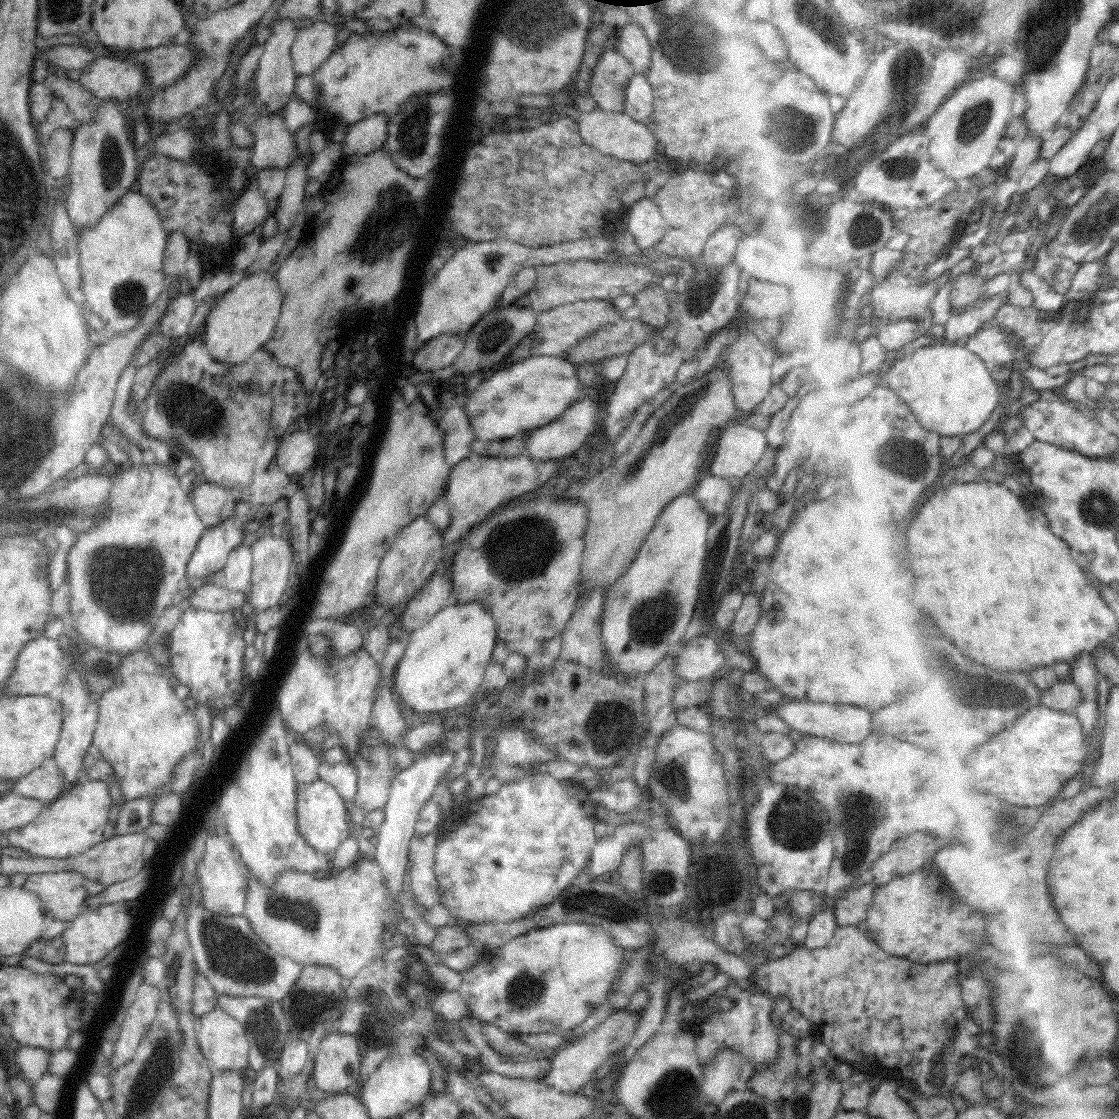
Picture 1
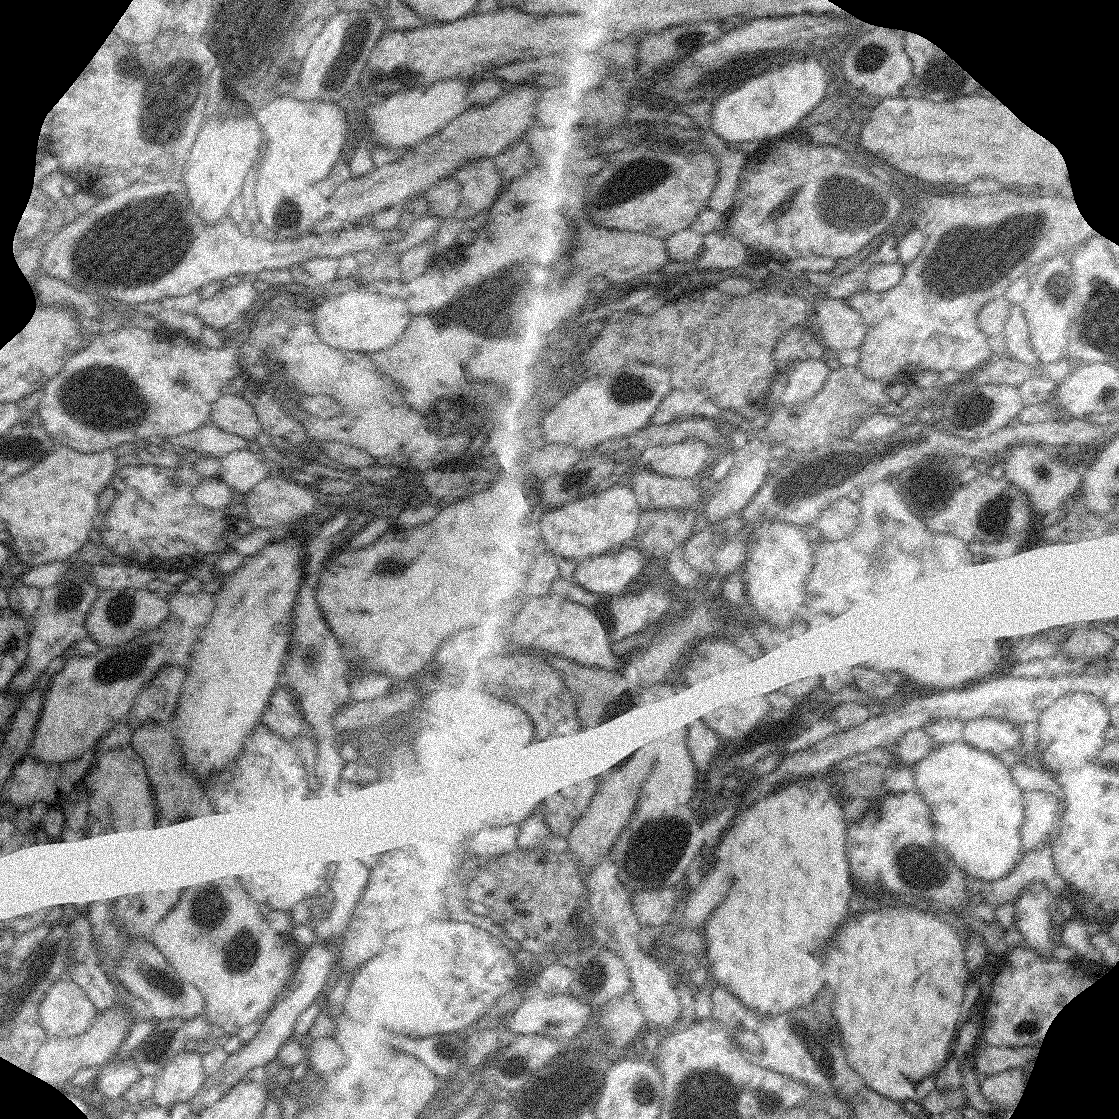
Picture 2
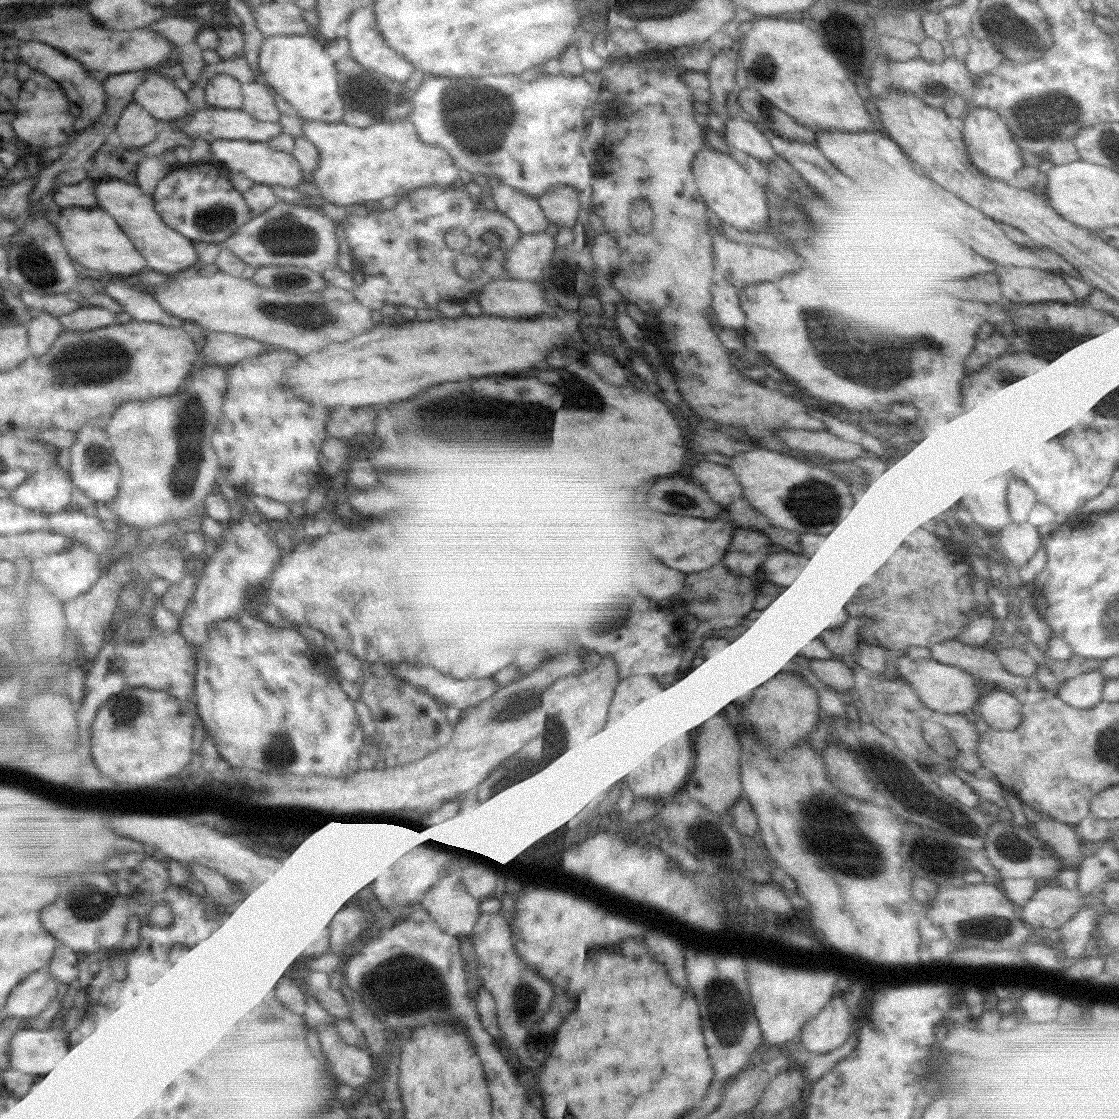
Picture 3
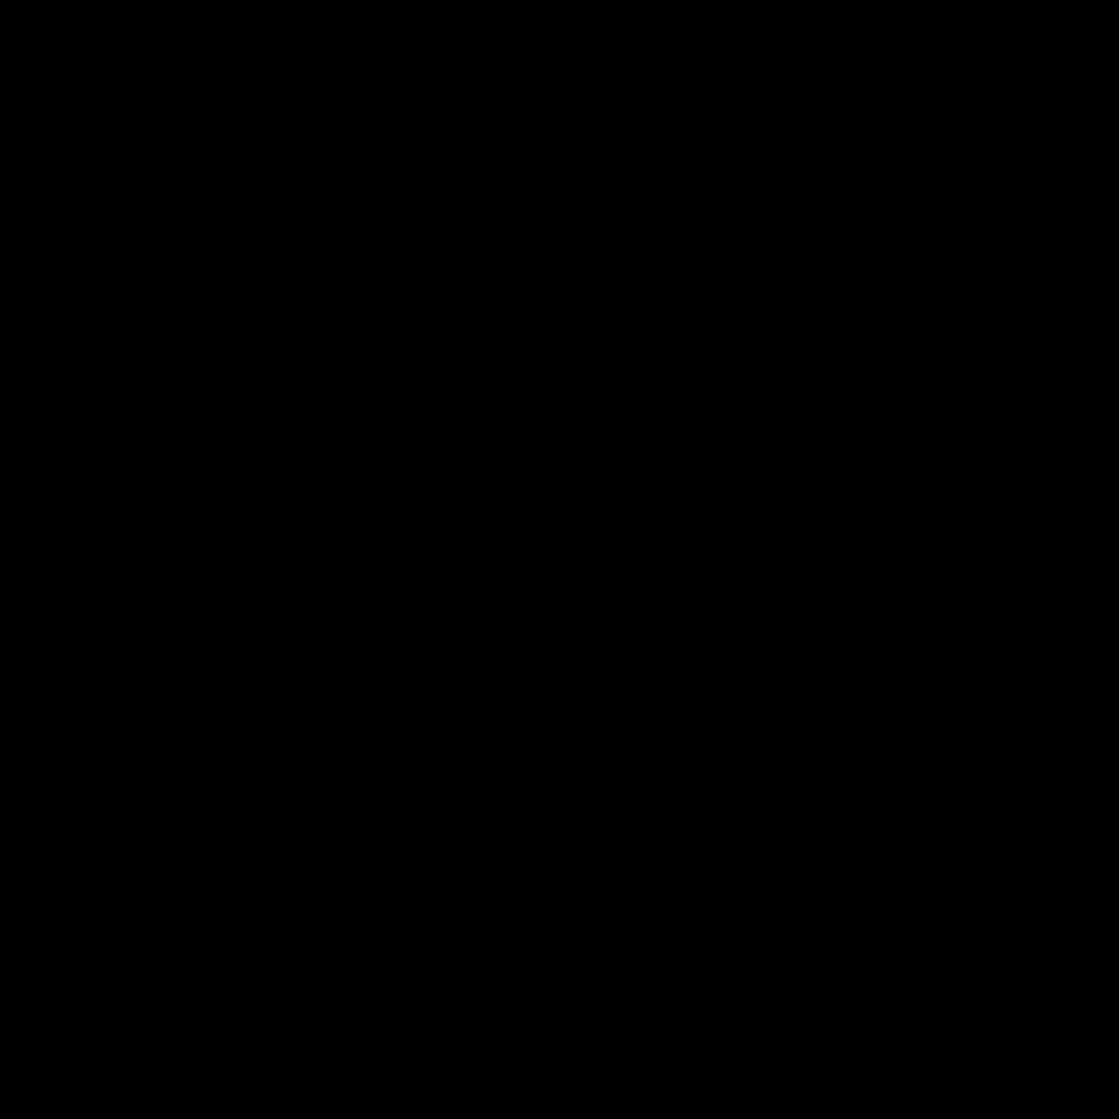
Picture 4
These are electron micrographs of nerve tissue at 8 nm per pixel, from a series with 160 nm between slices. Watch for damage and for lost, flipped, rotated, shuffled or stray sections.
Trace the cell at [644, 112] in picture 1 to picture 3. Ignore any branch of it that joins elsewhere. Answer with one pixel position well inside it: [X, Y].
[1086, 692]

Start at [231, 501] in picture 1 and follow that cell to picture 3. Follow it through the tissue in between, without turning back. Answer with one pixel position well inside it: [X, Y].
[562, 204]

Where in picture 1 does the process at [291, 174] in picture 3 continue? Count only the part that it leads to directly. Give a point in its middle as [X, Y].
[69, 827]

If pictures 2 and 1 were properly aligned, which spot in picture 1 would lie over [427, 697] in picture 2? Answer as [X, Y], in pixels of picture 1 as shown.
[396, 632]

